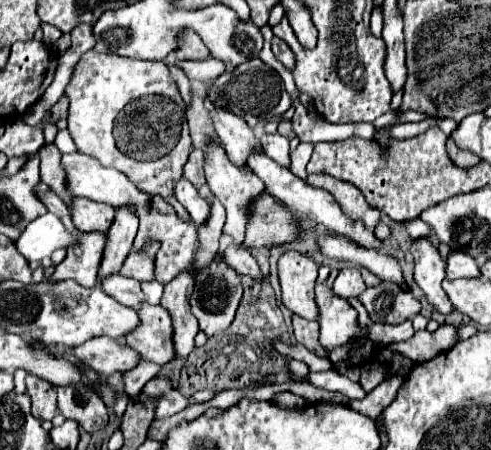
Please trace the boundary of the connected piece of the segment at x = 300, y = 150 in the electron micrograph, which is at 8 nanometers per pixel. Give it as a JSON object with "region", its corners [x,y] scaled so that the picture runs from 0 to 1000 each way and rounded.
{"region":[[[611,320],[603,333],[595,333],[591,338],[591,378],[599,382],[599,387],[607,387],[615,400],[623,400],[627,396],[627,387],[623,387],[623,364],[627,364],[627,356],[631,356],[631,347],[635,347],[635,320]]]}

